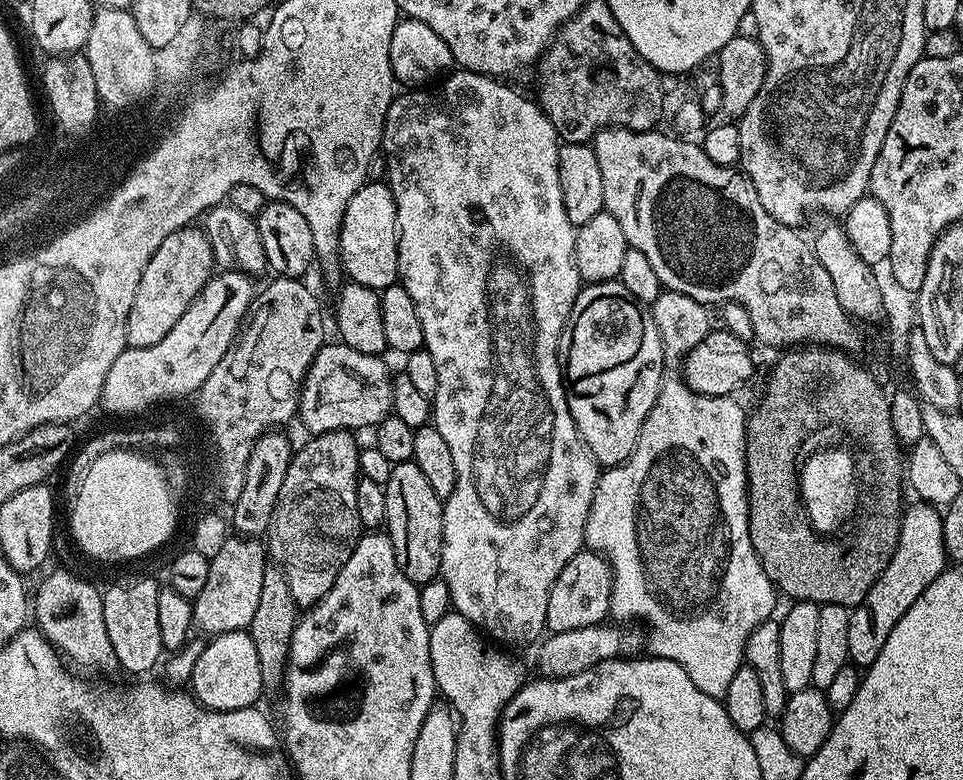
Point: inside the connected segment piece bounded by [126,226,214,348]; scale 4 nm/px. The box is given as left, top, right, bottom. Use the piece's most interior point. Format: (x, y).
(181, 267)

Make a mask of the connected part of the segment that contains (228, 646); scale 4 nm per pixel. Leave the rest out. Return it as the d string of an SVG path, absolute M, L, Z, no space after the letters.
M248 630L243 632L224 632L220 636L211 637L207 641L202 656L194 663L192 677L190 679L190 692L205 708L213 708L215 712L233 712L243 708L253 707L256 699L264 692L261 667L258 664L257 651L254 650L254 642Z

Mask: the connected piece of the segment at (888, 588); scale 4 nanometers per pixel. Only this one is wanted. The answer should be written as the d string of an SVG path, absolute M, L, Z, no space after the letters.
M923 502L909 503L904 509L904 517L900 519L900 537L894 550L894 558L882 570L878 582L870 586L866 598L850 612L850 646L848 659L851 663L867 670L878 658L878 650L886 646L886 638L890 638L890 630L898 626L898 618L918 602L918 594L944 573L946 553L944 549L944 518L939 507Z

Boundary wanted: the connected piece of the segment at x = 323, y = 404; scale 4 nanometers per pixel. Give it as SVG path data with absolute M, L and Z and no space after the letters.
M326 342L314 354L314 358L308 367L308 373L304 376L304 383L300 385L300 406L298 420L304 423L308 434L322 432L342 432L345 430L357 430L356 428L375 429L392 412L392 381L393 373L388 373L388 368L383 364L380 356L362 354L342 342Z

